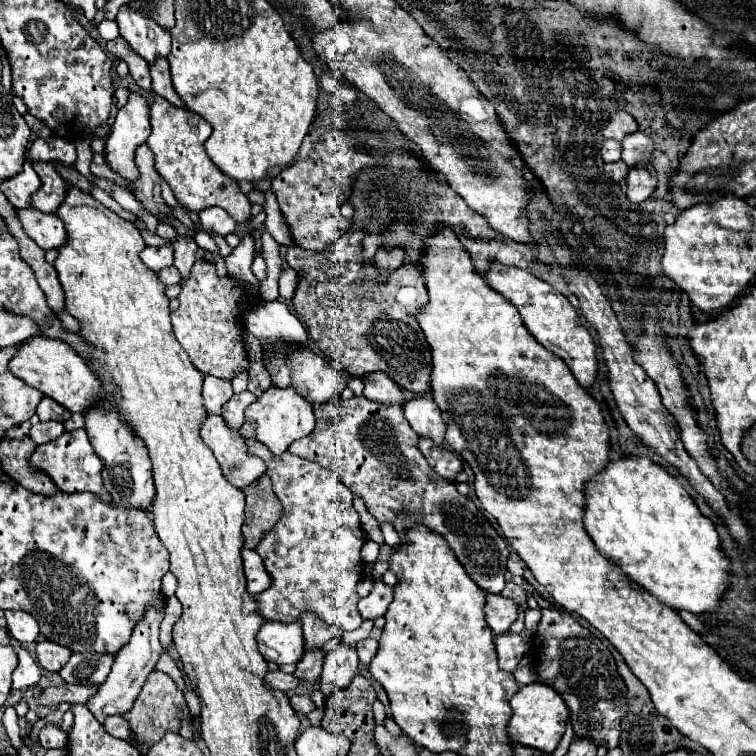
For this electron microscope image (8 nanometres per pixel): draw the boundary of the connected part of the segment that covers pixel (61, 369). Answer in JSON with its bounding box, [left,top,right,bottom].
[9,337,101,413]

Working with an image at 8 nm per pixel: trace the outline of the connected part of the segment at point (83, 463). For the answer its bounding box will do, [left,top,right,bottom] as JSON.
[29,429,109,503]

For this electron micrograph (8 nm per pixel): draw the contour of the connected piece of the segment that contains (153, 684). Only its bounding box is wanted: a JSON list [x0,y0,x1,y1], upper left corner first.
[125,671,193,747]

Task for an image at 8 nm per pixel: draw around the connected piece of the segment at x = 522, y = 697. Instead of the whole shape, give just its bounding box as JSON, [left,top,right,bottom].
[509,683,569,753]

